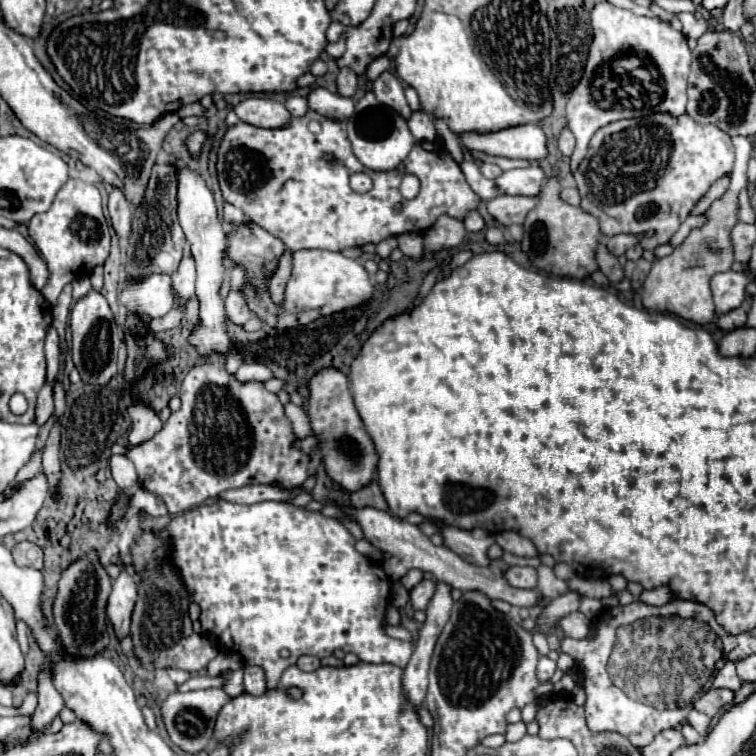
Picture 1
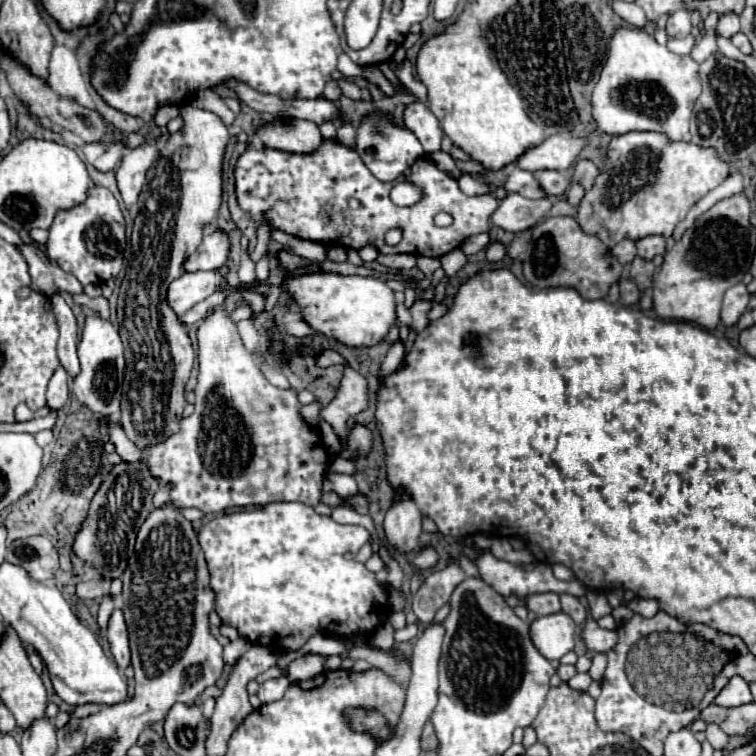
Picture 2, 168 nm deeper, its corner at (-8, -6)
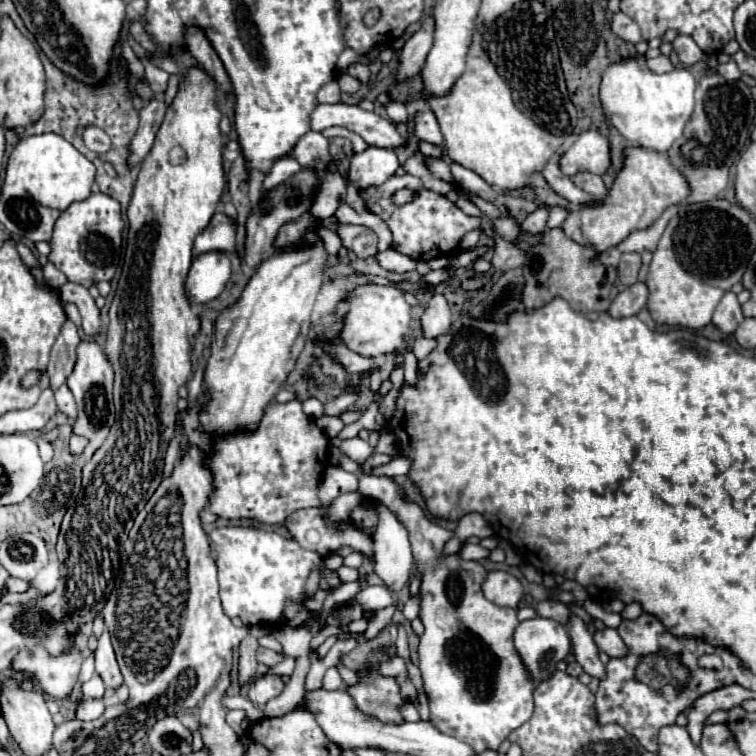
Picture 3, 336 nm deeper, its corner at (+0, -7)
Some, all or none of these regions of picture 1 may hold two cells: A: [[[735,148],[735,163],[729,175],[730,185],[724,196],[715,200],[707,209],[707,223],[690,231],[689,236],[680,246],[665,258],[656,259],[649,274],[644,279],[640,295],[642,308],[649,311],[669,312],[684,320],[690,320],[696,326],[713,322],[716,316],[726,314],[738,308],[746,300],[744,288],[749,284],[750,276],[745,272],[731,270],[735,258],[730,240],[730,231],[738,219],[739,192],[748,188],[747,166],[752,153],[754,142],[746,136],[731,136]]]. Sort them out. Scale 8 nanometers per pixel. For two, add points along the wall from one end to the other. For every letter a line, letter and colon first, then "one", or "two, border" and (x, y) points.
A: two, border (729, 269), (718, 270), (711, 276), (708, 283), (716, 315)

